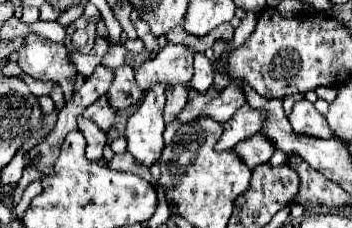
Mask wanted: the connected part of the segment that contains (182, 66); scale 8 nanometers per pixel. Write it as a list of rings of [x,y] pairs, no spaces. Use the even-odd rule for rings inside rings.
[[[167,42],[167,46],[155,56],[155,60],[149,60],[147,64],[141,64],[137,68],[137,82],[143,90],[149,90],[155,82],[169,82],[169,84],[189,84],[193,78],[193,52],[185,44],[173,44]]]

